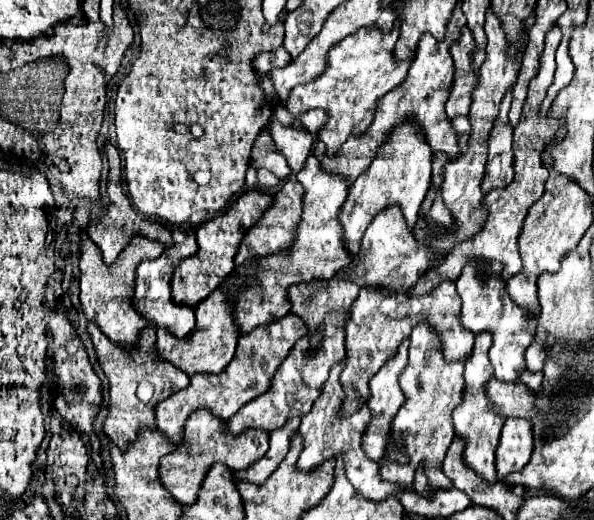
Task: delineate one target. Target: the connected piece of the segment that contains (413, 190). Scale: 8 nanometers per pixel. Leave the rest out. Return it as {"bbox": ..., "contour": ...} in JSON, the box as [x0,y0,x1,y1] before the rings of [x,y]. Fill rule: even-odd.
{"bbox":[341,118,433,246],"contour":[[[415,118],[403,120],[399,128],[389,132],[387,142],[377,148],[377,154],[371,166],[363,174],[359,174],[357,180],[353,182],[349,196],[341,208],[341,224],[345,228],[347,246],[361,244],[363,232],[367,230],[371,220],[381,210],[393,204],[399,204],[403,208],[409,228],[417,222],[421,202],[425,200],[425,194],[431,184],[431,158],[433,158],[431,146],[427,144],[423,128]]]}

